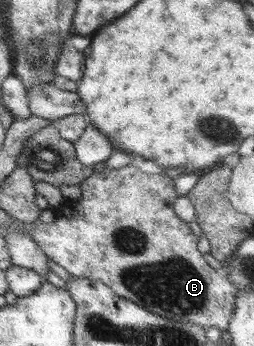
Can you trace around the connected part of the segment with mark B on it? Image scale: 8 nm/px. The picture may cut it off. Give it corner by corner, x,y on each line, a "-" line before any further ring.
132,165
122,166
121,168
106,167
99,172
93,173
85,178
80,184
81,196
78,200
67,200
58,208
52,208
55,215
55,221
51,223
44,223
40,220
33,223
22,223
21,226
25,228
27,235
44,251
48,258
51,258
56,264
65,268
66,271
74,278
90,278
93,281
100,281
106,286
109,286
118,296
135,302
138,306
143,306
146,310
157,314
158,316
169,318
174,322
189,322
207,328
219,328
220,330
228,330
229,320
232,318
232,313
235,309
235,300
237,299
237,288
234,287
227,280
227,276
223,271
218,271
212,266
208,265
204,259
202,252
198,251
196,244
198,239
196,235
190,231
190,227
186,222
180,220
173,209
175,200
179,197
174,188
174,180
166,173
147,174
138,167

